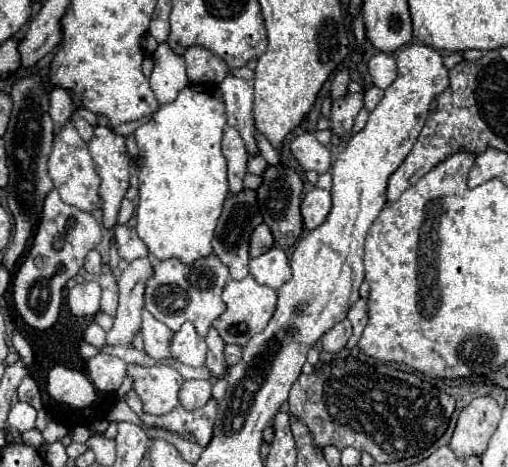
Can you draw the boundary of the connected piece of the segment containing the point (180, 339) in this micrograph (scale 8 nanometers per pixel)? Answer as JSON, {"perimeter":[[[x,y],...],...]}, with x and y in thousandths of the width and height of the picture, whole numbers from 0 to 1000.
{"perimeter":[[[364,692],[341,717],[337,756],[360,782],[372,782],[372,786],[400,786],[404,782],[407,739],[404,739],[404,726],[384,709],[380,692]]]}

